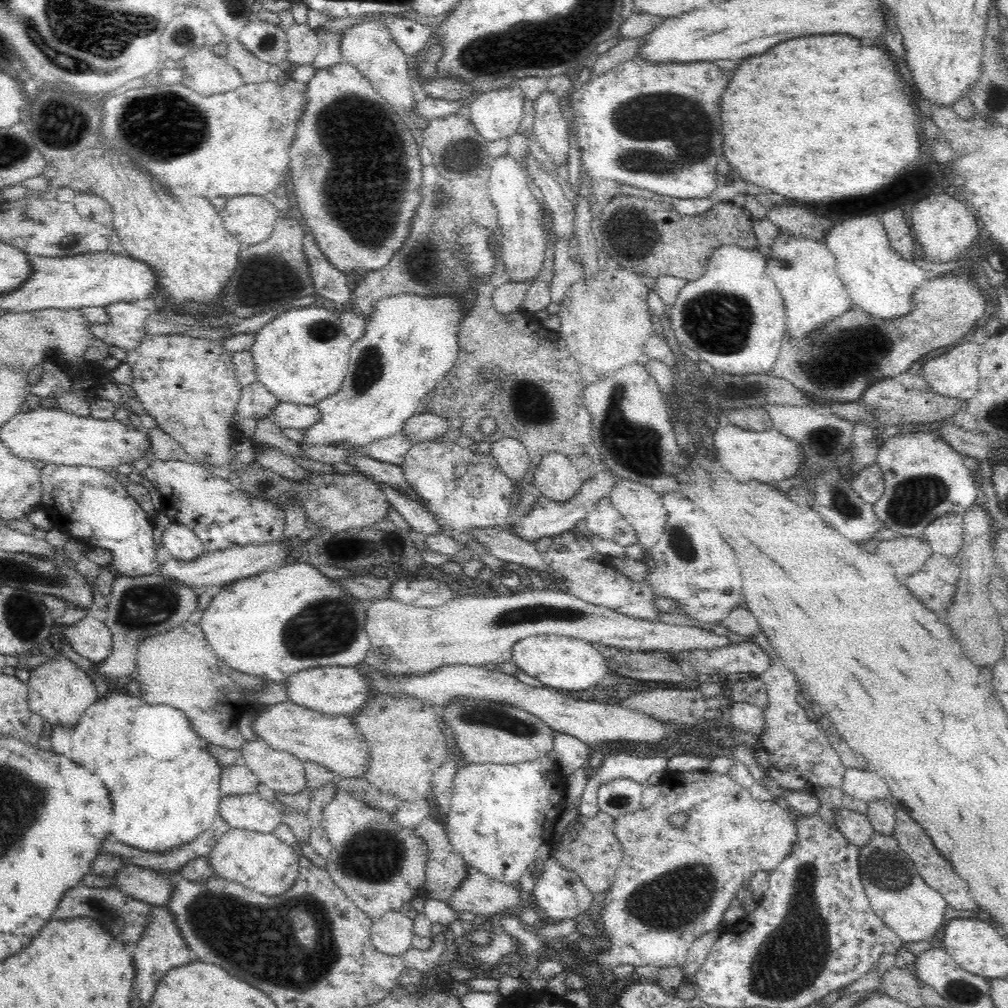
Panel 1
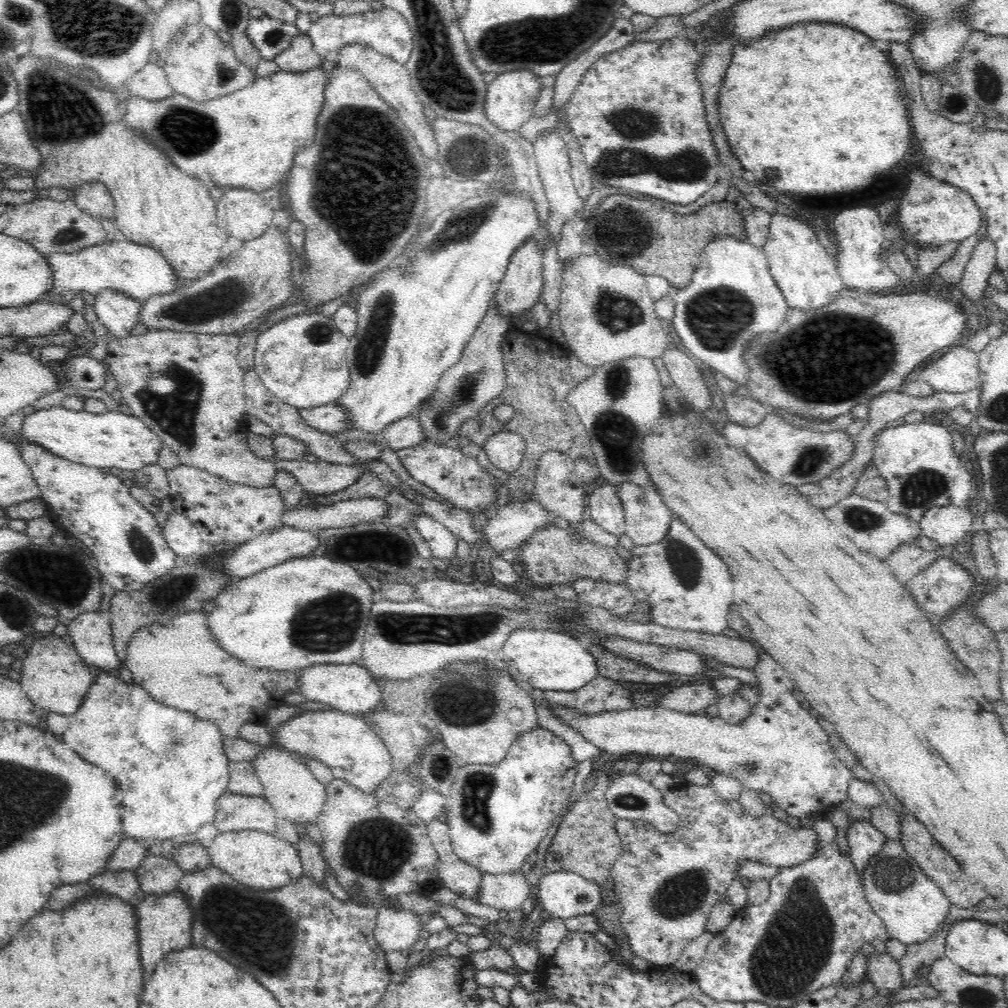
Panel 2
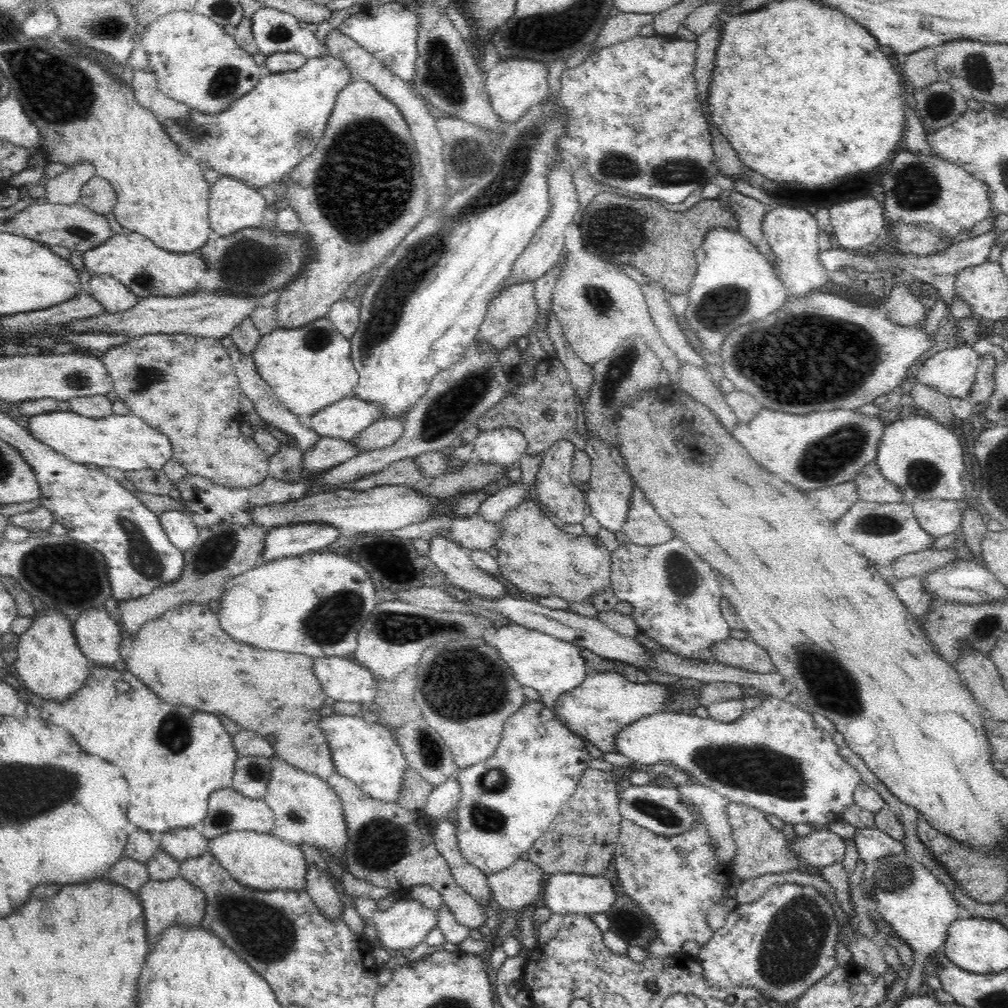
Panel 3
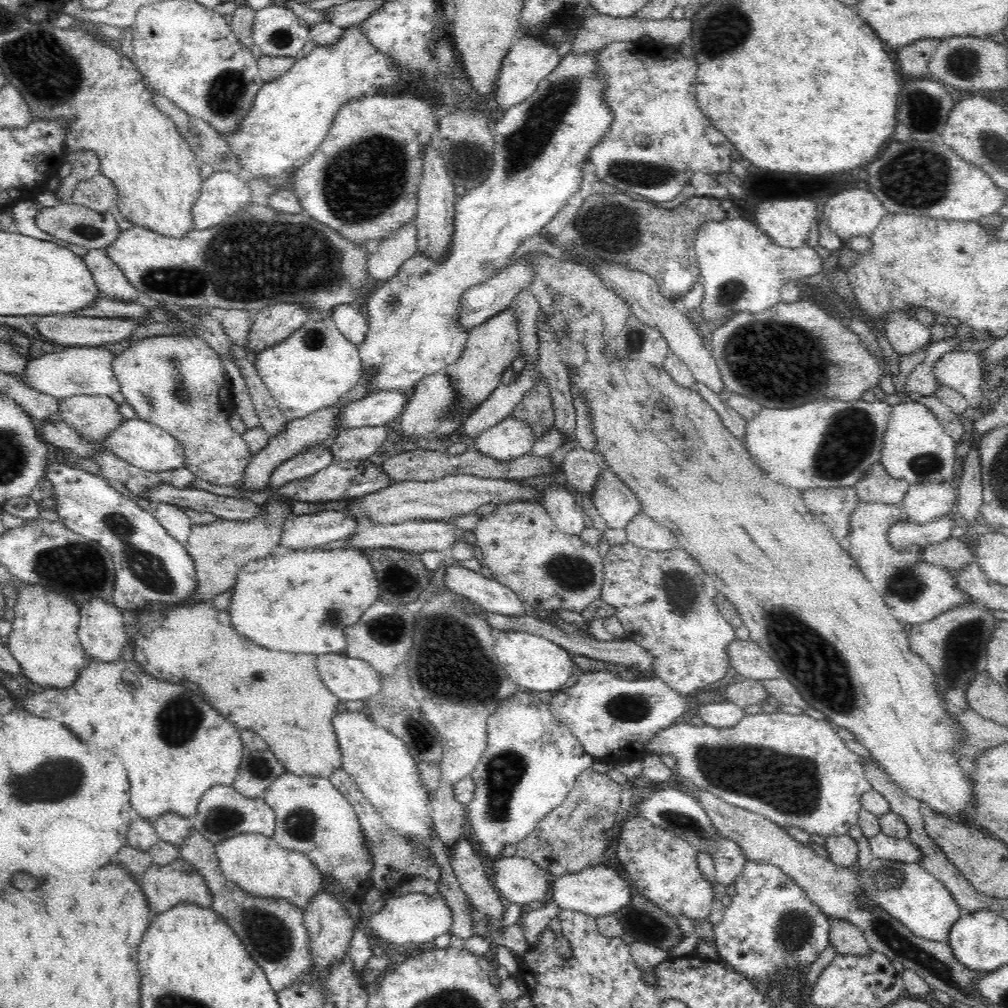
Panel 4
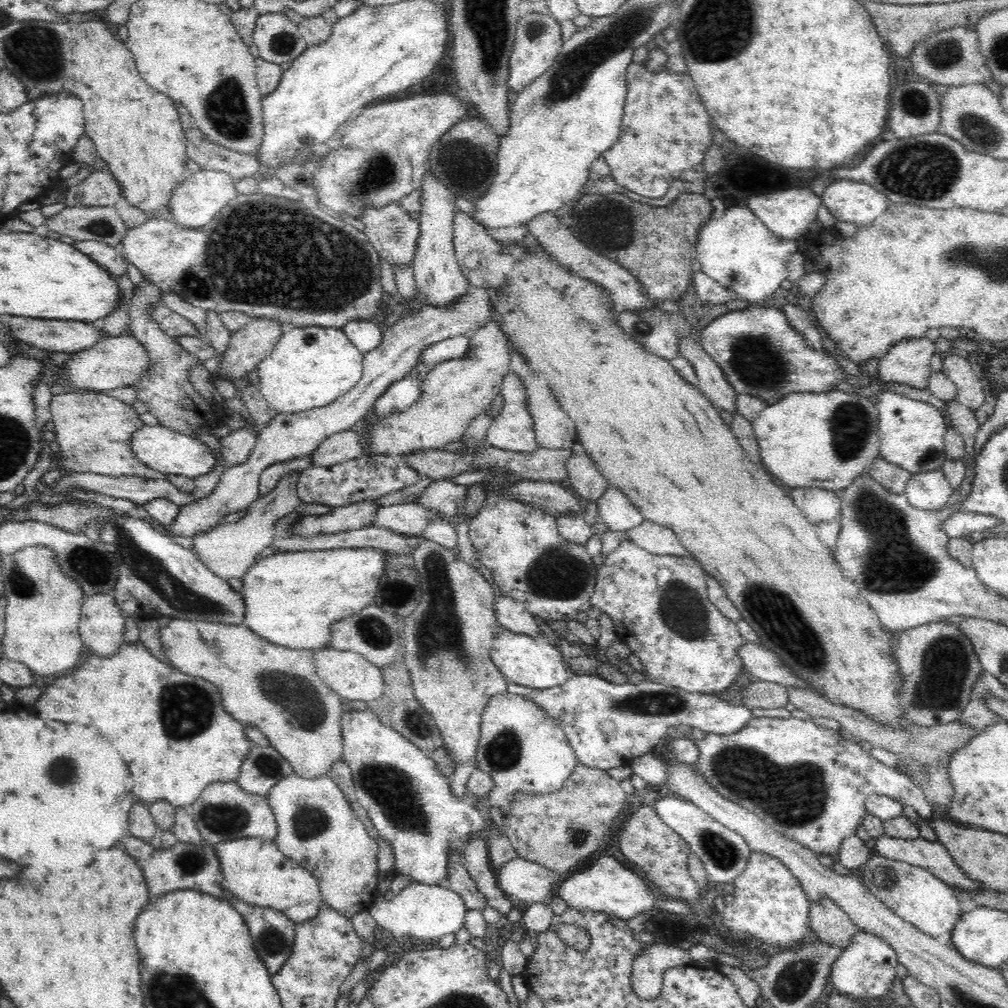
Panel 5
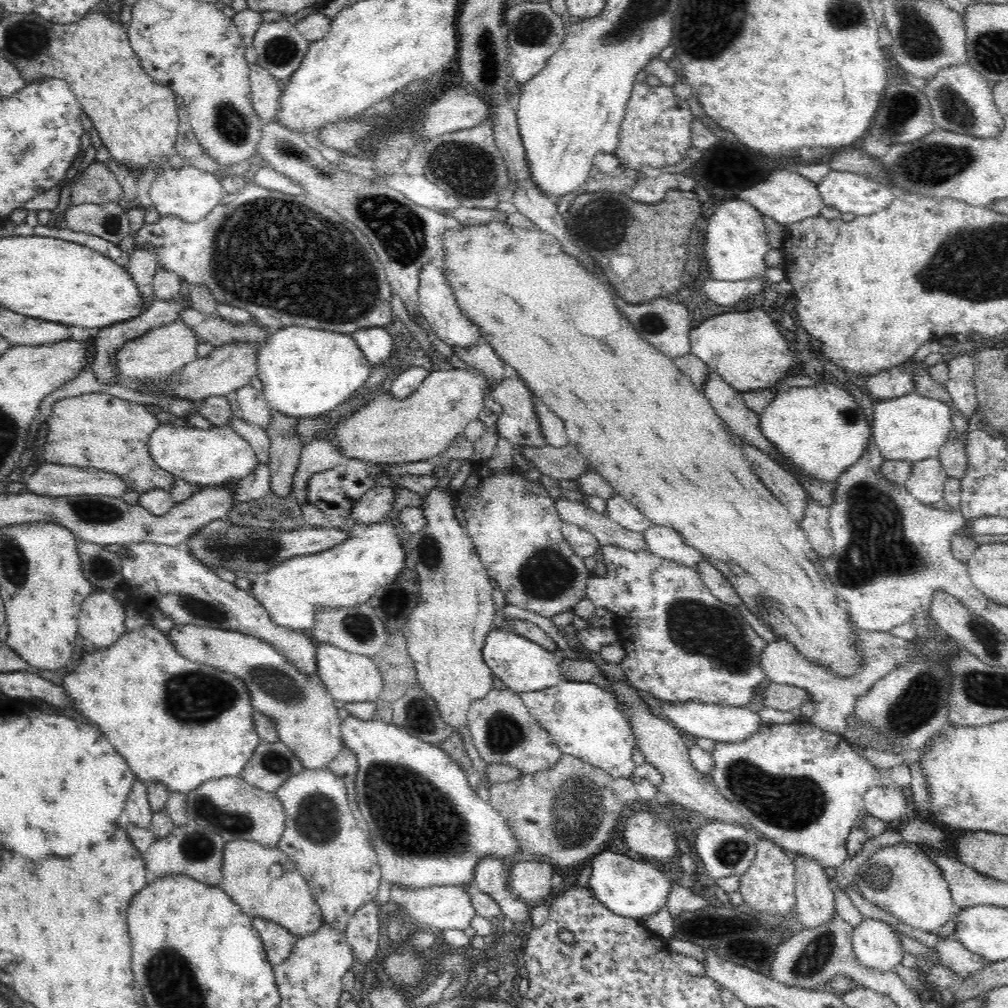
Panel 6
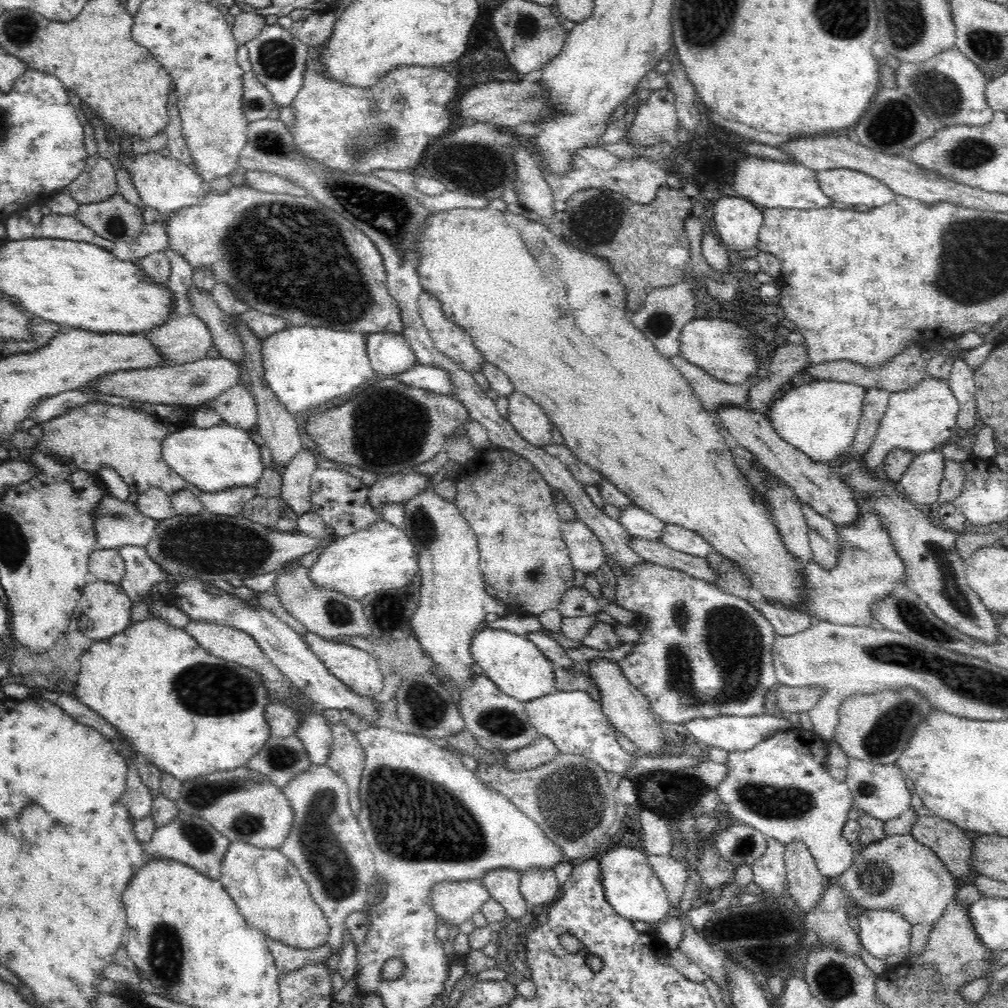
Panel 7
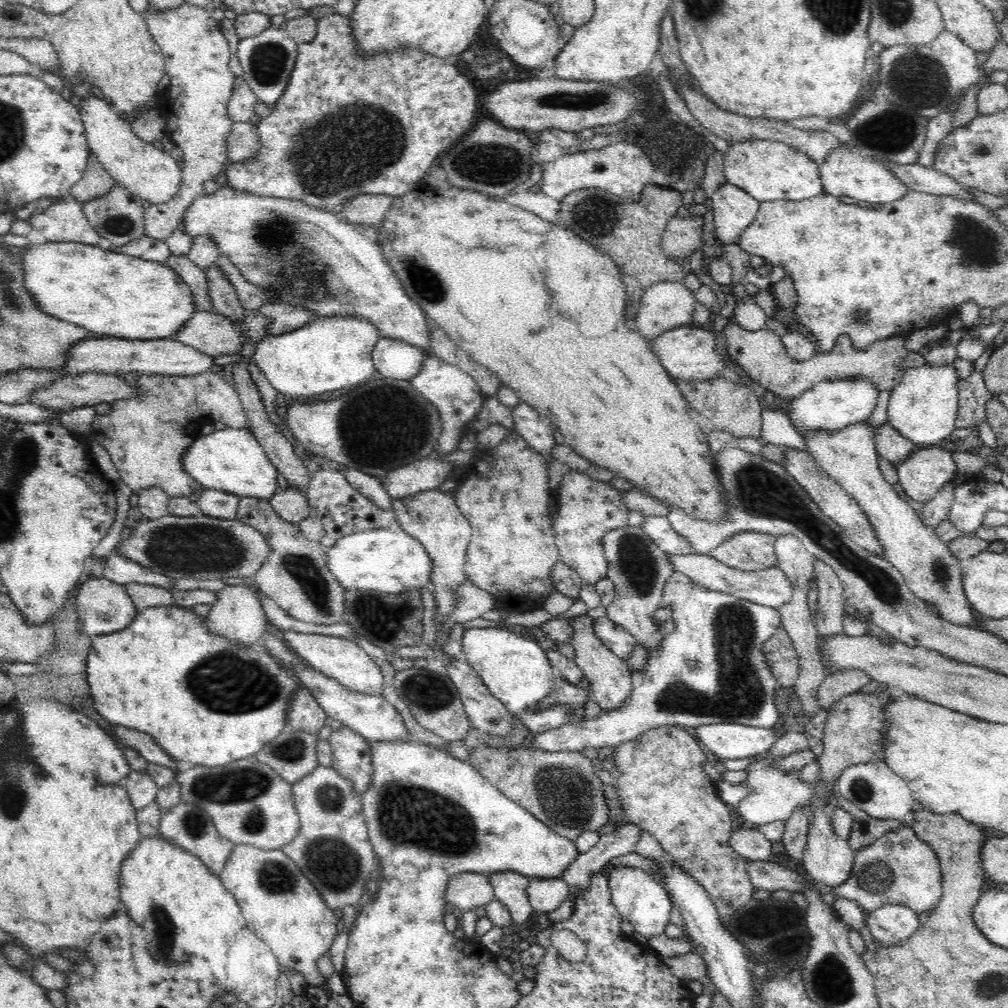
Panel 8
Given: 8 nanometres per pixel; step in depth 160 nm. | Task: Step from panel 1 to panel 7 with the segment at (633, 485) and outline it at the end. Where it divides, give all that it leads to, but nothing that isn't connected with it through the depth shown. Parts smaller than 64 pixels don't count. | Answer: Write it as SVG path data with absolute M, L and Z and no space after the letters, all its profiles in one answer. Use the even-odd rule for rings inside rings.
M667 524L659 542L670 549L700 558L706 558L714 551L712 545L704 541L694 530L686 530L677 524Z

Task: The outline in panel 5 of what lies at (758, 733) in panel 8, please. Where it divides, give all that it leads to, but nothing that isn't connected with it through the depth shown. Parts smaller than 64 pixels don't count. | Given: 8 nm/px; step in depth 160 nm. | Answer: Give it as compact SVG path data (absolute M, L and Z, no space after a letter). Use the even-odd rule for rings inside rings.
M571 674L564 685L548 689L532 689L528 686L509 684L508 692L536 702L546 714L556 719L564 729L578 762L586 766L608 771L618 766L630 766L633 757L652 753L652 750L666 738L669 731L685 732L691 727L712 734L732 734L742 730L752 720L752 711L744 705L732 705L712 693L688 692L657 684L650 680L640 684L613 684L595 674Z

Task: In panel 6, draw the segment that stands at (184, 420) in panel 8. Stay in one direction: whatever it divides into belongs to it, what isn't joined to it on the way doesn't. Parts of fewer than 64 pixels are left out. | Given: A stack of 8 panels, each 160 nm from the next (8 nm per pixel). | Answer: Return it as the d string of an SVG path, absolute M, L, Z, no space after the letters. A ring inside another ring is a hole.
M249 382L246 386L227 394L231 412L238 418L267 430L273 421L263 390L256 390ZM107 393L80 394L54 403L47 423L47 442L41 449L46 463L104 470L120 476L140 494L173 487L176 478L160 469L149 453L148 440L160 424L143 404Z

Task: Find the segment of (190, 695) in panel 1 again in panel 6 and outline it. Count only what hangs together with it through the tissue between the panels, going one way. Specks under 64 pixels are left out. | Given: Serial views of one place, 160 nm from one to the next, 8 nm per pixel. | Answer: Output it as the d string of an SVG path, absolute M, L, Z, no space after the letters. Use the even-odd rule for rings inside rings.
M175 624L167 635L184 658L239 678L248 688L252 708L271 718L279 741L297 755L305 769L326 769L342 750L342 720L334 704L335 698L318 675L302 673L284 653L275 652L270 644L233 630Z

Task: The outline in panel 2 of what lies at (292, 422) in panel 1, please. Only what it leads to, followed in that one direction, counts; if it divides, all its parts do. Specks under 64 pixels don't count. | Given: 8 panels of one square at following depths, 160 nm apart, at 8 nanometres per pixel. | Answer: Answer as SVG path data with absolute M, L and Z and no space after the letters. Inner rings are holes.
M336 402L312 409L298 409L298 413L310 427L329 435L354 428L350 422L350 413Z

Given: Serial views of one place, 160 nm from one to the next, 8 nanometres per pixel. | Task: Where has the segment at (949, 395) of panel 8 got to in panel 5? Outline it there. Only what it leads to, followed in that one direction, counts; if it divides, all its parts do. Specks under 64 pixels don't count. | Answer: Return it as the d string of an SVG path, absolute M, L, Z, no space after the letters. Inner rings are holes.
M882 390L872 399L879 411L880 458L912 476L942 468L948 460L944 443L948 426L942 412L930 403L910 400L889 390Z

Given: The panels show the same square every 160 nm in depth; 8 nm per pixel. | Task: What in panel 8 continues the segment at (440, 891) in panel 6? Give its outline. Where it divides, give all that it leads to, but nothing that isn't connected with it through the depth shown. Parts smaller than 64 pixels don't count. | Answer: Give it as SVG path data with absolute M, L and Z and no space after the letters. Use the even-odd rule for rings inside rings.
M476 872L455 874L448 882L444 899L461 913L485 907L495 899L489 874Z

